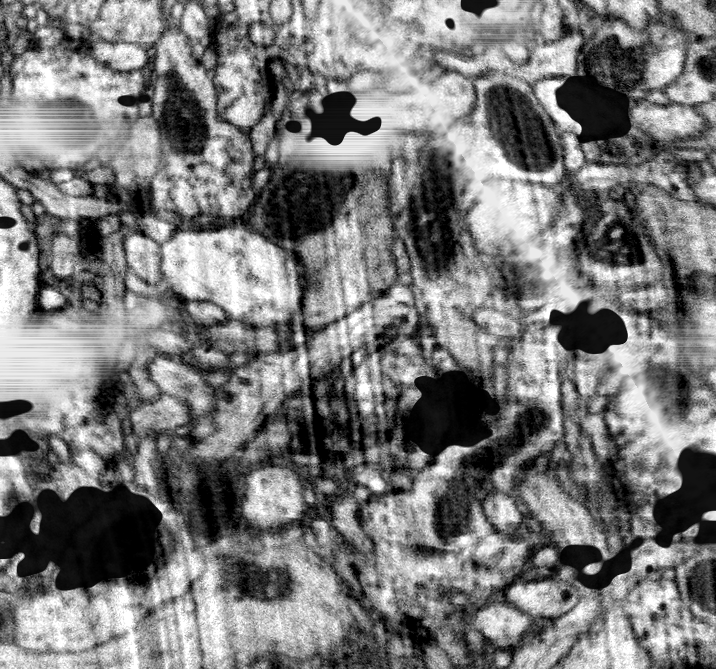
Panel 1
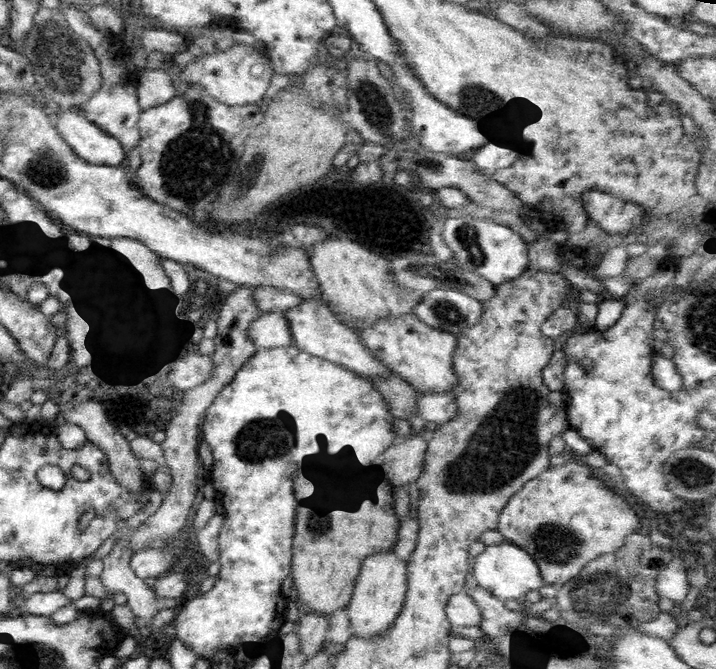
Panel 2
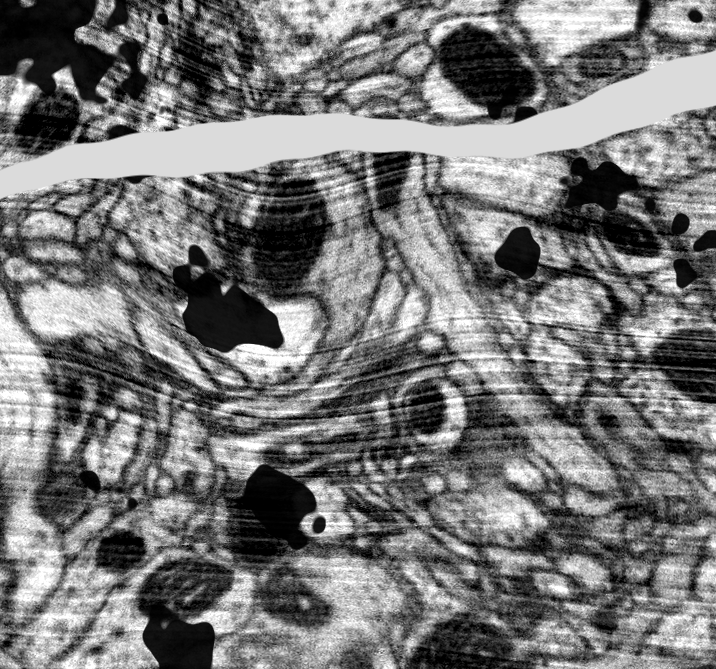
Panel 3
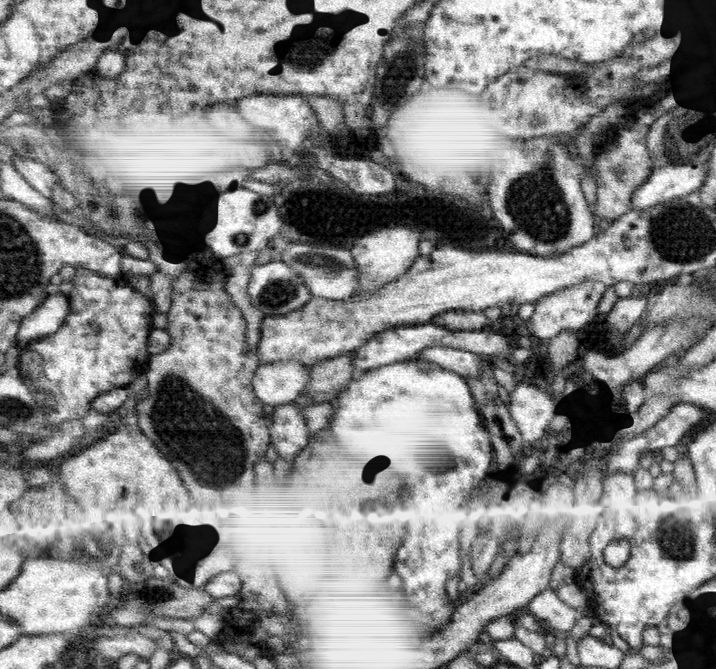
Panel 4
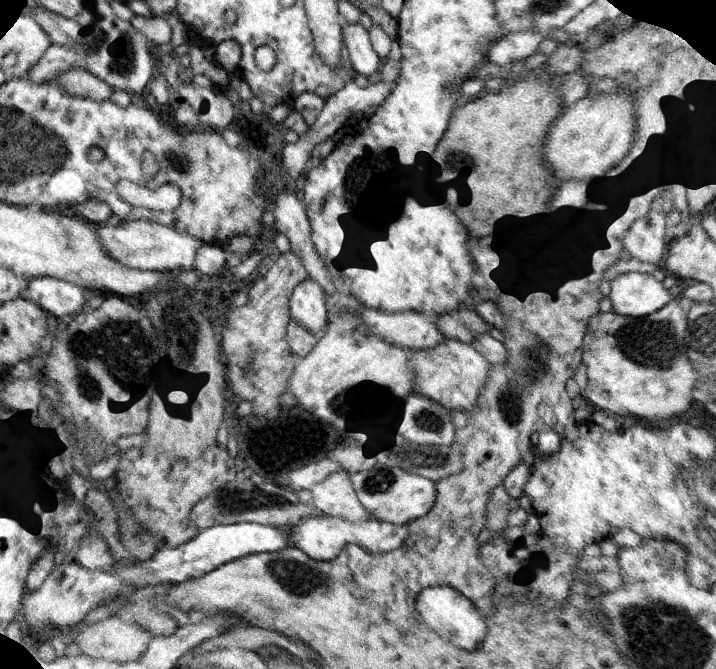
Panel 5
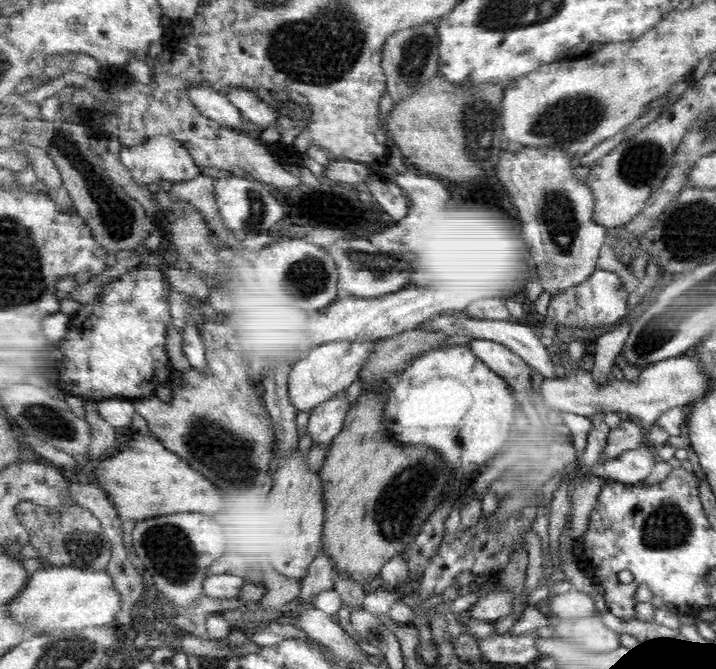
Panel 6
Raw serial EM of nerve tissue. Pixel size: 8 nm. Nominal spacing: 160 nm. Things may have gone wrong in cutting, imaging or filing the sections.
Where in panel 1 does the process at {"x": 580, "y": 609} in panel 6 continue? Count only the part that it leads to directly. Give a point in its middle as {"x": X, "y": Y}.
{"x": 125, "y": 57}

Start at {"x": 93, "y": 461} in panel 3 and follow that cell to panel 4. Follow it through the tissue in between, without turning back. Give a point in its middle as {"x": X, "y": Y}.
{"x": 577, "y": 307}

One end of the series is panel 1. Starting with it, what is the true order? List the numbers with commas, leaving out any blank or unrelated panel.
1, 3, 6, 4, 2, 5

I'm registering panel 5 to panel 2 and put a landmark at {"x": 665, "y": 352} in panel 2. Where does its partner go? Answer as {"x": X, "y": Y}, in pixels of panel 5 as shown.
{"x": 602, "y": 550}

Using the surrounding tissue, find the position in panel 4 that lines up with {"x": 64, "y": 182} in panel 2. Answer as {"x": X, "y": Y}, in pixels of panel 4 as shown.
{"x": 665, "y": 243}

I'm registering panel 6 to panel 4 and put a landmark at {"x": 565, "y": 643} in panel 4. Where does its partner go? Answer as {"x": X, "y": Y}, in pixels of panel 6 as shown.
{"x": 560, "y": 633}

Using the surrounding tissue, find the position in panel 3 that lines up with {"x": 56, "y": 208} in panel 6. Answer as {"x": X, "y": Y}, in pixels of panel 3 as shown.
{"x": 674, "y": 424}

